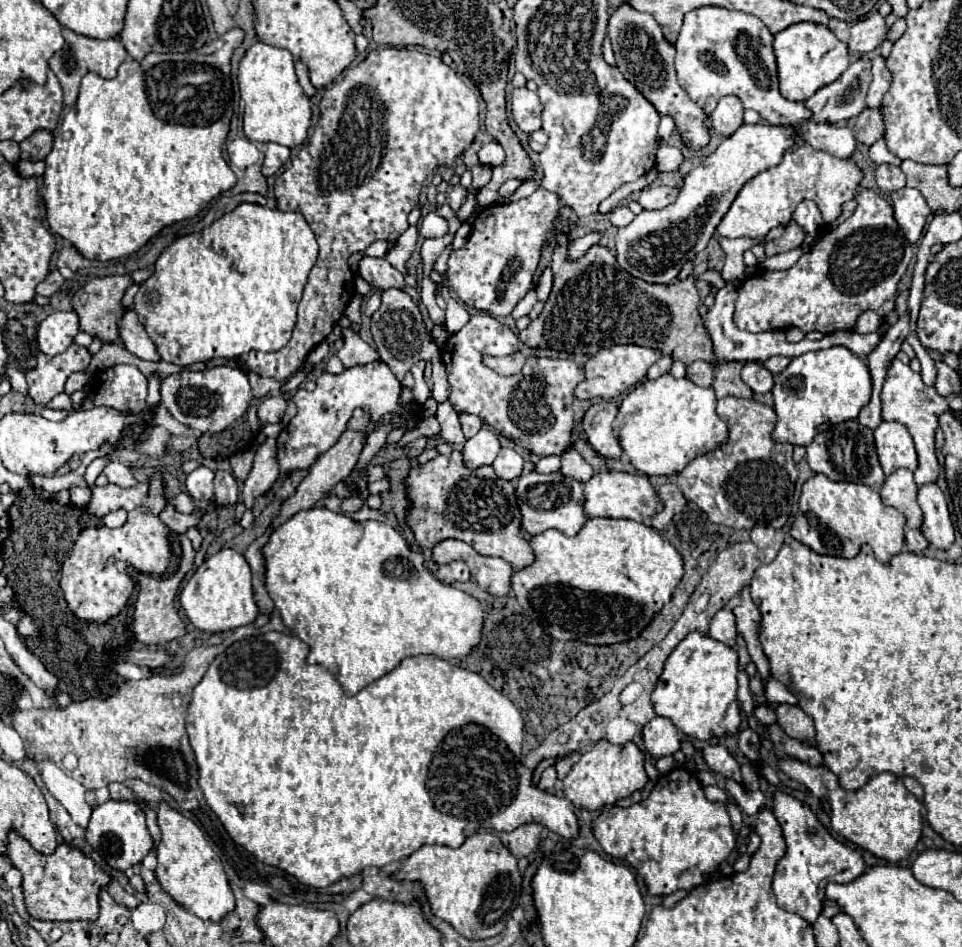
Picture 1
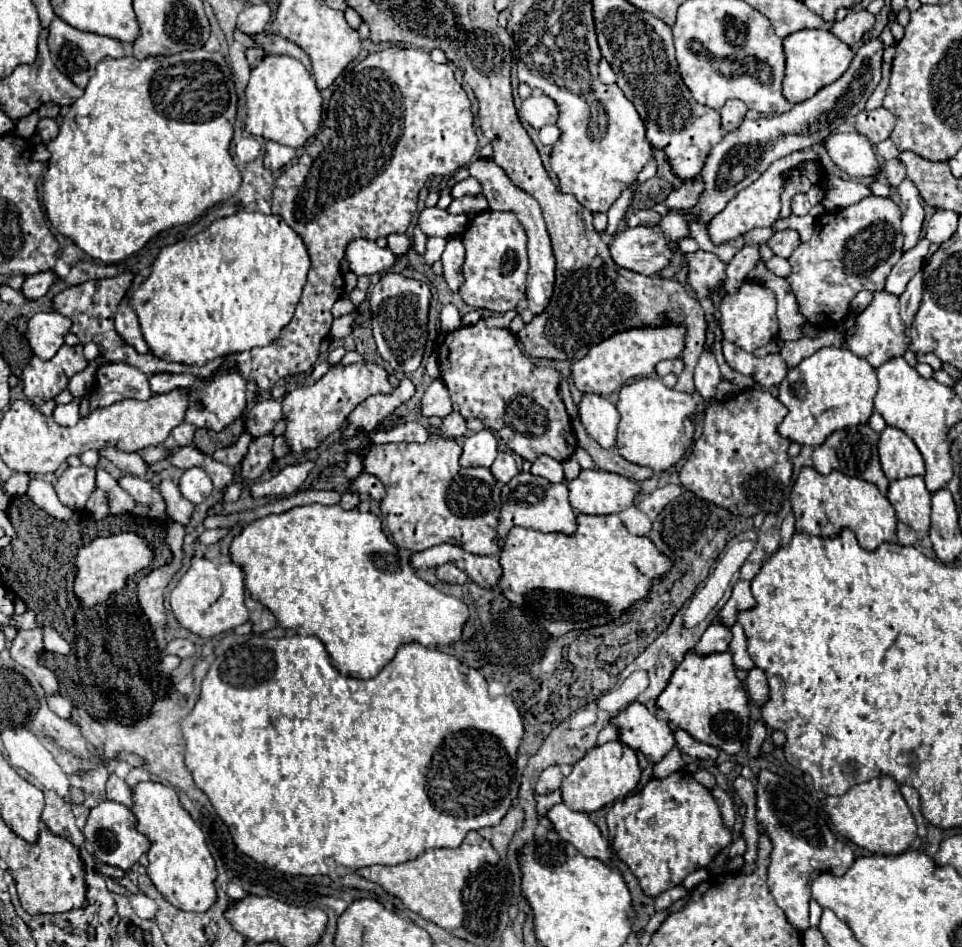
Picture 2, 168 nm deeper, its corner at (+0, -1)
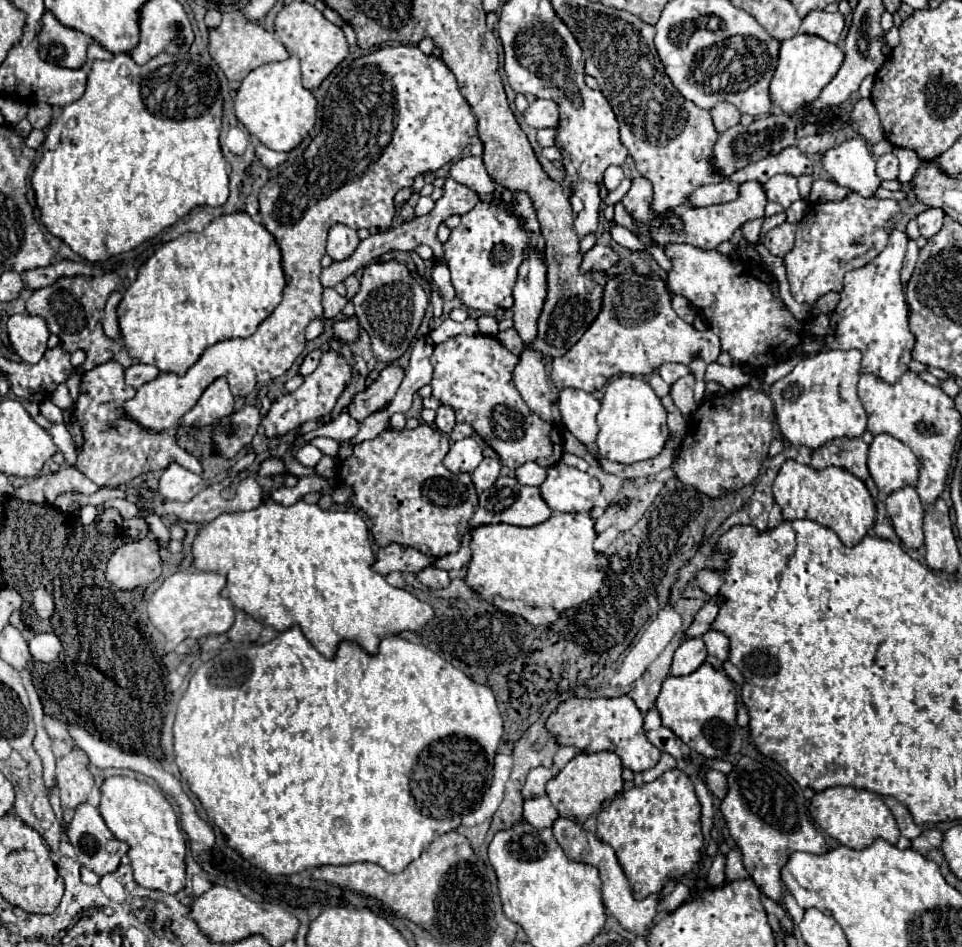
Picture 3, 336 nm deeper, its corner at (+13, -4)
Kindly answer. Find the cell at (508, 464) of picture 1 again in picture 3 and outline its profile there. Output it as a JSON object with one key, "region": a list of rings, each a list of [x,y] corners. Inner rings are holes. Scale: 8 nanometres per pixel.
{"region":[[[483,459],[479,467],[471,473],[475,489],[477,491],[489,489],[499,479],[499,469],[501,469],[501,463],[497,459]]]}

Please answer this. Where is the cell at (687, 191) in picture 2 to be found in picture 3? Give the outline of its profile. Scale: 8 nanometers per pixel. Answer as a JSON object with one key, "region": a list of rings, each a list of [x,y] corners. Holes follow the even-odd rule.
{"region":[[[721,181],[721,183],[697,187],[687,197],[687,205],[689,207],[709,207],[709,205],[717,205],[717,203],[729,203],[735,197],[737,197],[737,183]]]}

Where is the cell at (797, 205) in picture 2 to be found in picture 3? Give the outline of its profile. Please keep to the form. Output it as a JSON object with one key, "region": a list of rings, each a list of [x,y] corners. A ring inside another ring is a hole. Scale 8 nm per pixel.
{"region":[[[775,175],[773,179],[769,179],[769,183],[763,185],[763,189],[765,193],[787,193],[787,197],[791,197],[791,203],[799,199],[797,179],[789,175]]]}

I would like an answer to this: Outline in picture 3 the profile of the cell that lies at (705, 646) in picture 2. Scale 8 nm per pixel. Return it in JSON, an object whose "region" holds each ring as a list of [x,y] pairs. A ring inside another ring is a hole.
{"region":[[[685,639],[685,643],[681,643],[681,647],[675,651],[671,675],[689,675],[689,671],[701,667],[705,657],[707,657],[707,647],[703,639]]]}

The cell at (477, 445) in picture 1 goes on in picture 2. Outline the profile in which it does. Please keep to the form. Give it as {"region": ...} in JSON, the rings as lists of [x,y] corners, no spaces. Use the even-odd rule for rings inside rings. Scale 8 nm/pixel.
{"region":[[[482,430],[464,442],[460,456],[462,466],[486,466],[490,468],[496,458],[496,438],[490,430]]]}

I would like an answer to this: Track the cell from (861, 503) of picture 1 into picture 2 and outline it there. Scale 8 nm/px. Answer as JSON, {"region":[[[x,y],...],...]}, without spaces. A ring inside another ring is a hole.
{"region":[[[804,466],[792,486],[790,502],[796,516],[796,532],[826,538],[836,536],[842,528],[850,528],[864,550],[876,550],[882,542],[892,542],[896,538],[896,512],[872,482],[842,472],[820,474],[818,470]]]}

